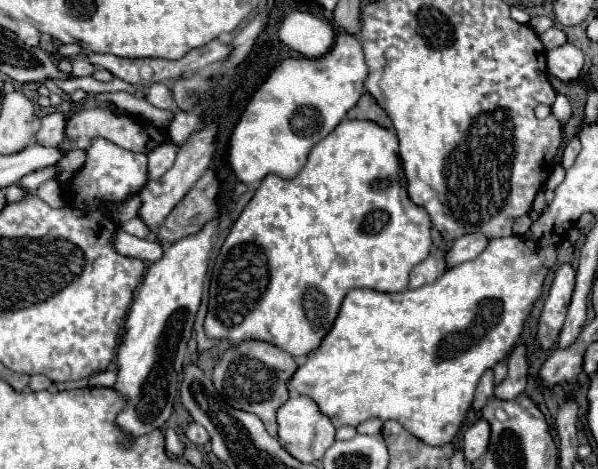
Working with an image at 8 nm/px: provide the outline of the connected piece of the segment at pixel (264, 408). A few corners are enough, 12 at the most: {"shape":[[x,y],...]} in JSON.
{"shape":[[264,341],[232,347],[214,367],[230,407],[278,437],[296,359]]}

